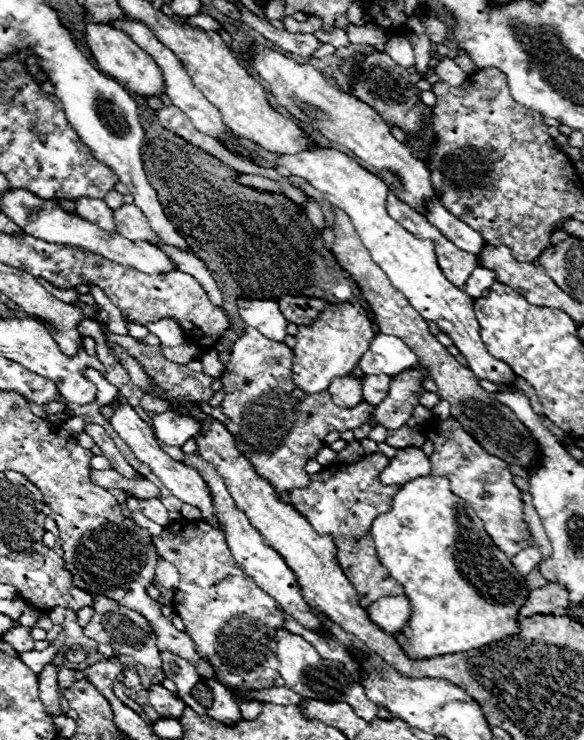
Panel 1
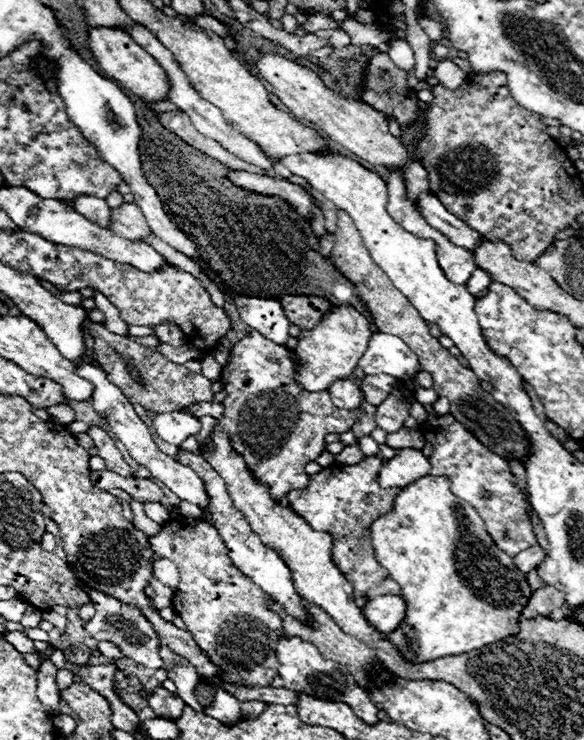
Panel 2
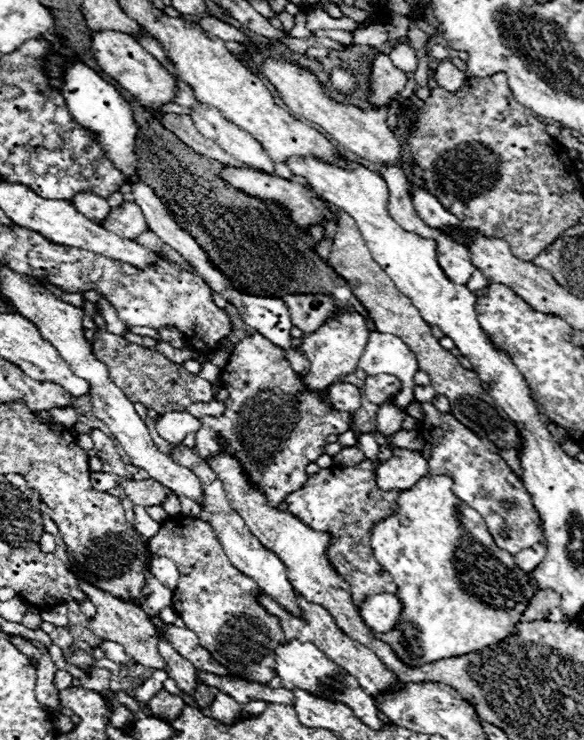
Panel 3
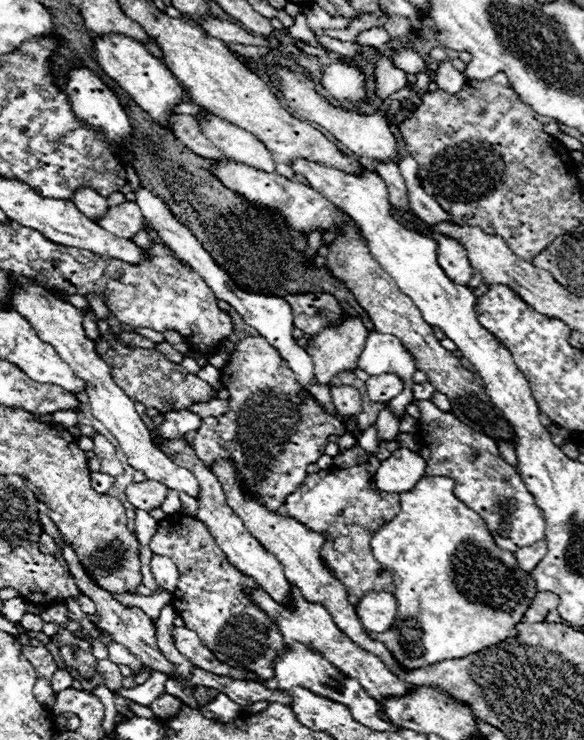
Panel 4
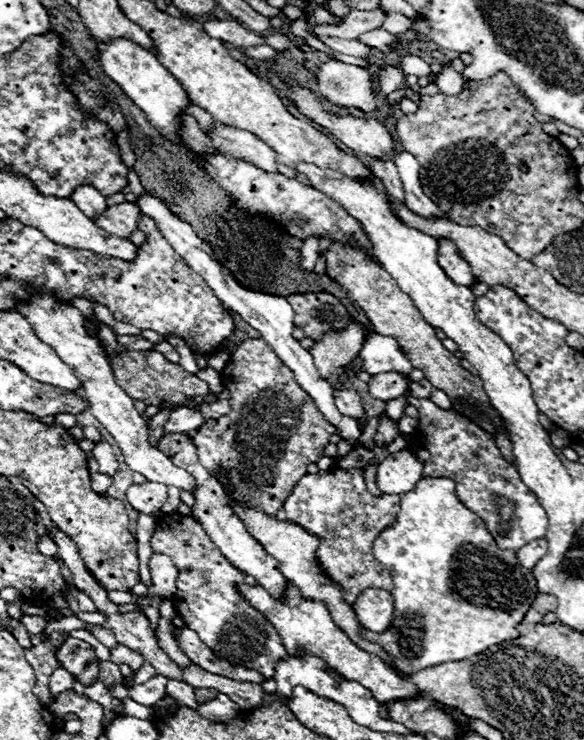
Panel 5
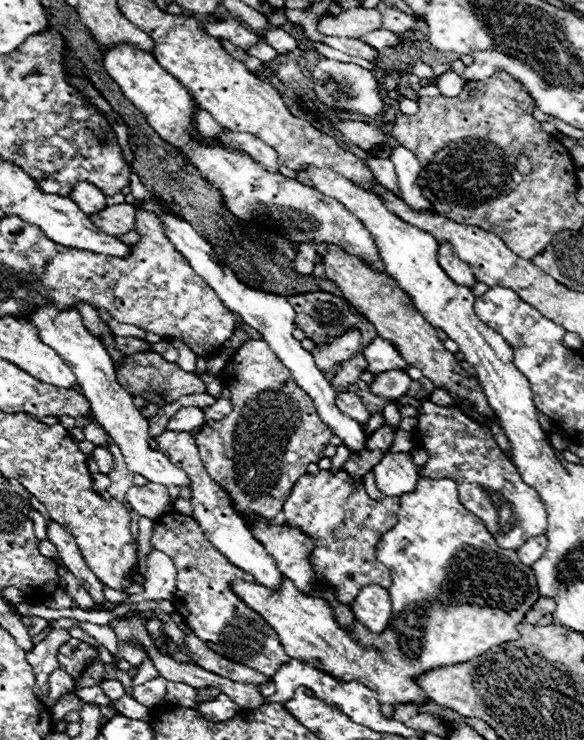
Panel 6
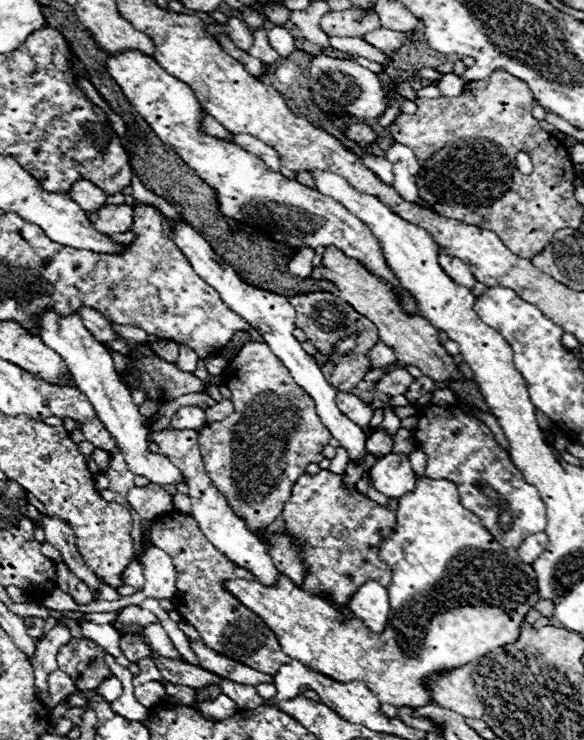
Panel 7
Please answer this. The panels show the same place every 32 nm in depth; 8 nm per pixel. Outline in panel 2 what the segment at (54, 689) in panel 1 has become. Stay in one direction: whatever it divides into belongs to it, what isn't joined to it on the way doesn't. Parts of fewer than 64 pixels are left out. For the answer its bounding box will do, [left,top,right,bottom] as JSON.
[36,660,60,716]

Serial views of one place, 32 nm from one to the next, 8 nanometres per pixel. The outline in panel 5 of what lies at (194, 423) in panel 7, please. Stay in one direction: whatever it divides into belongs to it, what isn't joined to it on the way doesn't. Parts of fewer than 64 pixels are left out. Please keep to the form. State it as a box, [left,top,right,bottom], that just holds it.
[164,408,204,434]

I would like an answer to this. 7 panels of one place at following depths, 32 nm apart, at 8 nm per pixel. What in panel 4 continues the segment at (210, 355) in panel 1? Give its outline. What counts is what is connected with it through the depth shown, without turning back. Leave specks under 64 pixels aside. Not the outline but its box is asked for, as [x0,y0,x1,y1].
[196,364,222,390]

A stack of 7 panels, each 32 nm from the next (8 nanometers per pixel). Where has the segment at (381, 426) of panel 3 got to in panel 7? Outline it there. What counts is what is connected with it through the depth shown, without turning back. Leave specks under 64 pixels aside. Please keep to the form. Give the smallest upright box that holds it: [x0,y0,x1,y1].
[366,432,392,458]

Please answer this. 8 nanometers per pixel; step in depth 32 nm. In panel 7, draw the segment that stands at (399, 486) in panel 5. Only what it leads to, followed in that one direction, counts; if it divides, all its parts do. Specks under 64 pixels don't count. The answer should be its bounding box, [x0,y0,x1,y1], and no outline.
[370,454,416,498]

